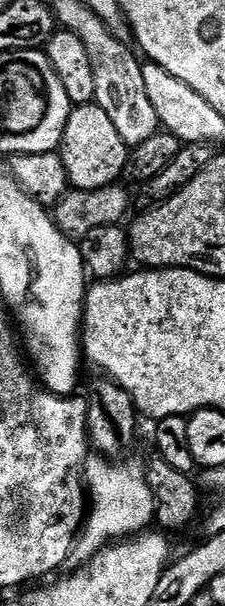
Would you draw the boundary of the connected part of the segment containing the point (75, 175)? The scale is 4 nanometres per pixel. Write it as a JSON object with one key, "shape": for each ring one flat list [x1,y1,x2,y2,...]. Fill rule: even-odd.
{"shape":[[96,101,74,106,70,110,67,129,63,133,59,148,61,160,67,169,70,188,90,191,114,186,125,174,130,150,123,137,119,137,111,117,103,113]]}

